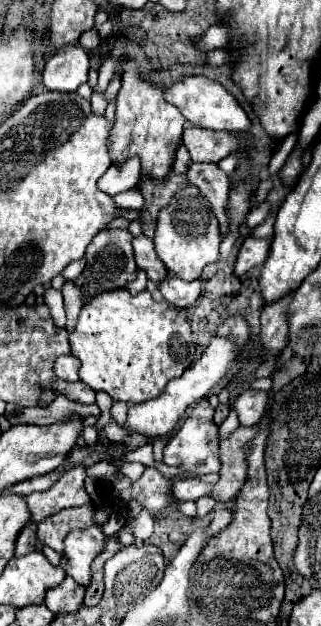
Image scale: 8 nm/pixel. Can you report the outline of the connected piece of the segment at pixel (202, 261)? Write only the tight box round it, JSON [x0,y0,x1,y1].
[153,185,221,281]

